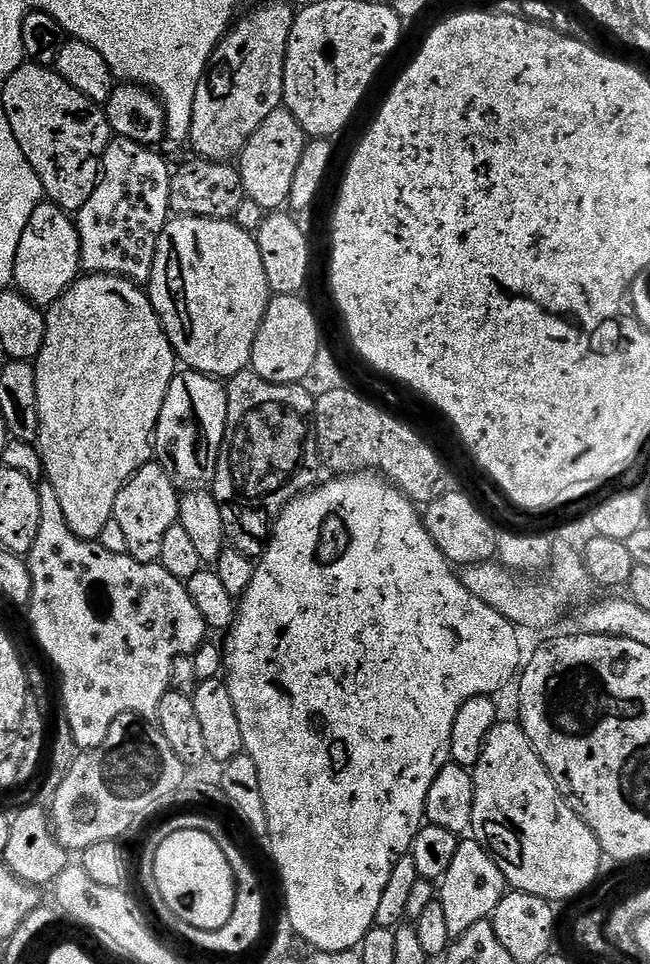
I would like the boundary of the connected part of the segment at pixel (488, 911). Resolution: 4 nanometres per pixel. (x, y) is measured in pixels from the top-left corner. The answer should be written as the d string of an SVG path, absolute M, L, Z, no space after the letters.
M464 838L456 848L456 853L451 853L448 868L442 874L444 880L438 884L438 903L442 912L446 914L446 930L449 937L455 938L466 934L474 922L489 919L495 912L498 902L506 894L506 881L502 870L494 862L488 850L475 840Z

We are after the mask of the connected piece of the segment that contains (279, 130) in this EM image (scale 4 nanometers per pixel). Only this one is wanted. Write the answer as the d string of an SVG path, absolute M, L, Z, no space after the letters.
M277 111L276 115L268 119L267 124L258 126L257 132L249 138L238 156L245 197L258 202L258 206L266 210L283 209L288 204L290 186L304 153L305 143L306 137L300 129L300 123L287 111Z

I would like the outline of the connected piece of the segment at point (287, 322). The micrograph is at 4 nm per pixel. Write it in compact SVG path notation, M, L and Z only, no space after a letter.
M273 295L262 324L253 340L251 371L270 384L298 384L307 381L320 356L320 324L316 312L303 295Z

